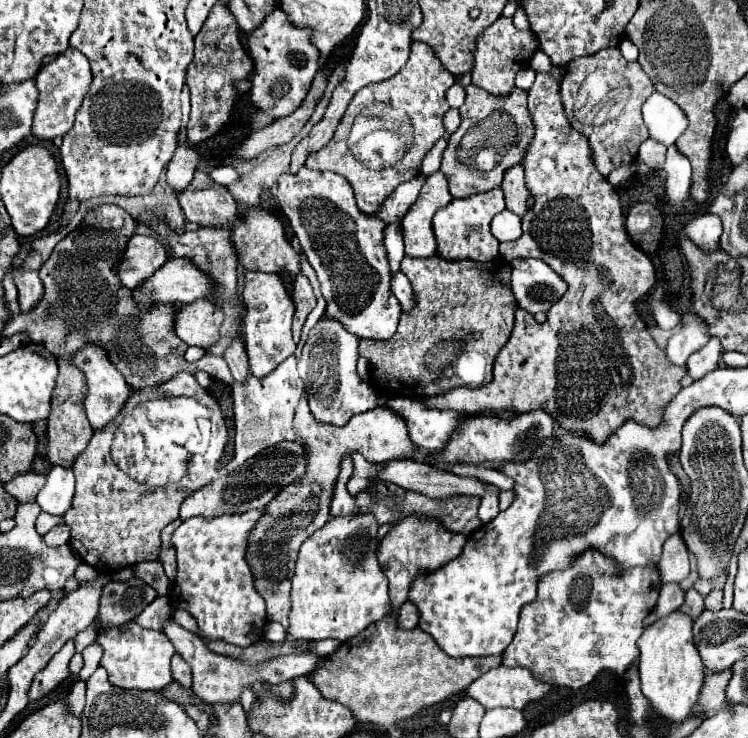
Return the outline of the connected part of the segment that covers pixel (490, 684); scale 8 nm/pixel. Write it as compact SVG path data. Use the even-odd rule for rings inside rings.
M498 666L474 680L466 688L466 696L478 700L486 710L502 706L522 710L528 702L544 698L548 690L550 684L536 680L528 670Z

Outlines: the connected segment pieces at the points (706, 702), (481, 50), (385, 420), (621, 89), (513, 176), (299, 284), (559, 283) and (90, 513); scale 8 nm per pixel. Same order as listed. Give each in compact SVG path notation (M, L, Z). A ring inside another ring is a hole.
M724 670L722 674L706 676L704 688L702 688L702 692L700 692L696 710L702 710L702 712L714 710L714 712L716 712L716 710L726 708L724 688L726 688L726 682L728 682L728 680L730 680L730 670Z
M498 18L492 26L488 26L482 36L476 42L474 52L474 68L472 68L472 84L488 90L496 96L506 96L514 88L514 76L516 70L526 68L530 62L530 56L536 52L538 40L532 32L516 30L512 24L512 18Z
M302 398L294 416L294 428L298 430L298 442L302 442L308 450L308 470L304 478L284 486L272 502L264 508L262 518L254 524L248 534L246 546L246 562L254 576L254 588L266 600L268 618L274 622L282 622L288 626L290 614L290 586L294 576L294 562L298 558L298 550L302 542L312 536L318 528L322 528L330 516L330 498L332 488L336 484L340 472L340 460L350 456L352 450L360 452L370 462L388 462L400 458L412 458L418 446L410 440L406 420L394 414L386 406L378 406L374 410L356 414L344 426L328 426L318 422L308 408L308 402ZM314 464L314 466L312 466ZM268 582L268 584L266 584ZM280 582L280 584L272 584Z
M604 48L586 58L574 58L562 76L560 94L570 124L590 140L594 162L600 174L608 176L620 164L636 160L638 148L648 140L648 130L642 120L642 104L656 92L650 78L638 62L628 62L618 48Z
M520 164L506 170L502 190L504 190L504 198L506 198L506 210L510 210L510 212L514 212L518 216L524 216L526 210L528 210L530 190L526 188L524 168Z
M302 272L294 279L292 300L294 306L296 306L294 322L292 322L292 332L294 332L294 340L298 342L298 340L300 340L302 324L304 324L304 320L306 320L306 316L310 314L310 310L316 306L316 296L314 296L314 292L312 292L312 286L310 286L308 278L306 278Z
M512 260L512 292L520 308L530 314L548 312L566 294L566 282L542 260Z
M180 372L170 382L154 388L145 388L144 390L158 391L159 396L154 399L148 399L148 392L144 396L140 396L140 392L132 392L126 406L118 414L118 418L114 418L114 422L110 422L110 426L106 426L104 430L96 430L90 444L86 446L86 450L74 462L72 470L76 476L76 492L72 498L72 508L64 514L64 522L70 528L70 546L74 550L78 550L84 564L90 564L92 568L100 568L98 572L110 572L110 570L118 570L118 568L124 568L130 564L144 562L144 560L156 560L160 554L160 546L162 546L160 534L170 522L174 522L178 518L180 504L184 502L184 498L190 492L198 490L200 486L217 478L220 460L216 464L214 476L210 476L210 472L206 472L206 470L210 470L210 464L204 468L204 462L202 462L200 464L202 468L198 468L198 476L184 476L178 482L168 482L162 486L148 486L148 484L134 482L130 476L122 474L122 470L114 464L114 460L110 456L110 446L112 446L118 424L140 402L186 396L186 398L194 398L208 406L212 410L212 414L218 414L214 418L222 418L218 402L194 380L196 378L192 374ZM178 388L184 388L184 392Z

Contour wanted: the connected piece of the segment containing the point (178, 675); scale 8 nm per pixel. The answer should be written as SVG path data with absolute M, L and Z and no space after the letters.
M174 654L174 656L172 656L172 676L174 676L174 680L180 682L182 686L186 686L186 688L192 686L190 666L186 666L186 662L182 660L180 654Z

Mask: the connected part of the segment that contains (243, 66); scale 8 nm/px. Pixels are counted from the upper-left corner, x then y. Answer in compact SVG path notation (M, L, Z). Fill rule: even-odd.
M222 4L212 6L208 20L204 22L202 30L194 40L196 40L194 60L186 70L186 84L192 94L192 110L190 110L186 134L190 142L198 144L218 134L222 126L230 120L232 108L238 102L236 82L246 80L250 76L254 62L240 44L240 28L228 6Z

